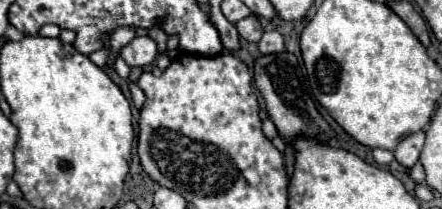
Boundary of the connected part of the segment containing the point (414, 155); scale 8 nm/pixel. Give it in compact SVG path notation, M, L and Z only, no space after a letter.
M415 132L415 134L411 134L411 136L405 136L405 138L399 142L399 146L393 150L395 160L397 160L401 166L405 166L407 170L413 168L413 164L419 160L423 142L425 142L425 132Z

